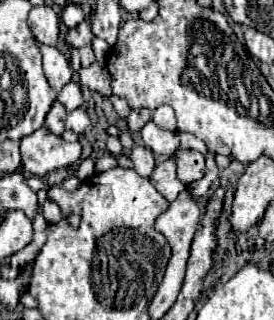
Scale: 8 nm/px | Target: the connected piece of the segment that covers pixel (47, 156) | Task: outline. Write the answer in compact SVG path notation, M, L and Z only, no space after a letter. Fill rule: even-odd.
M45 127L21 139L23 171L37 175L41 179L55 169L75 165L79 159L81 159L81 145L77 141L67 143L61 137L49 133Z

